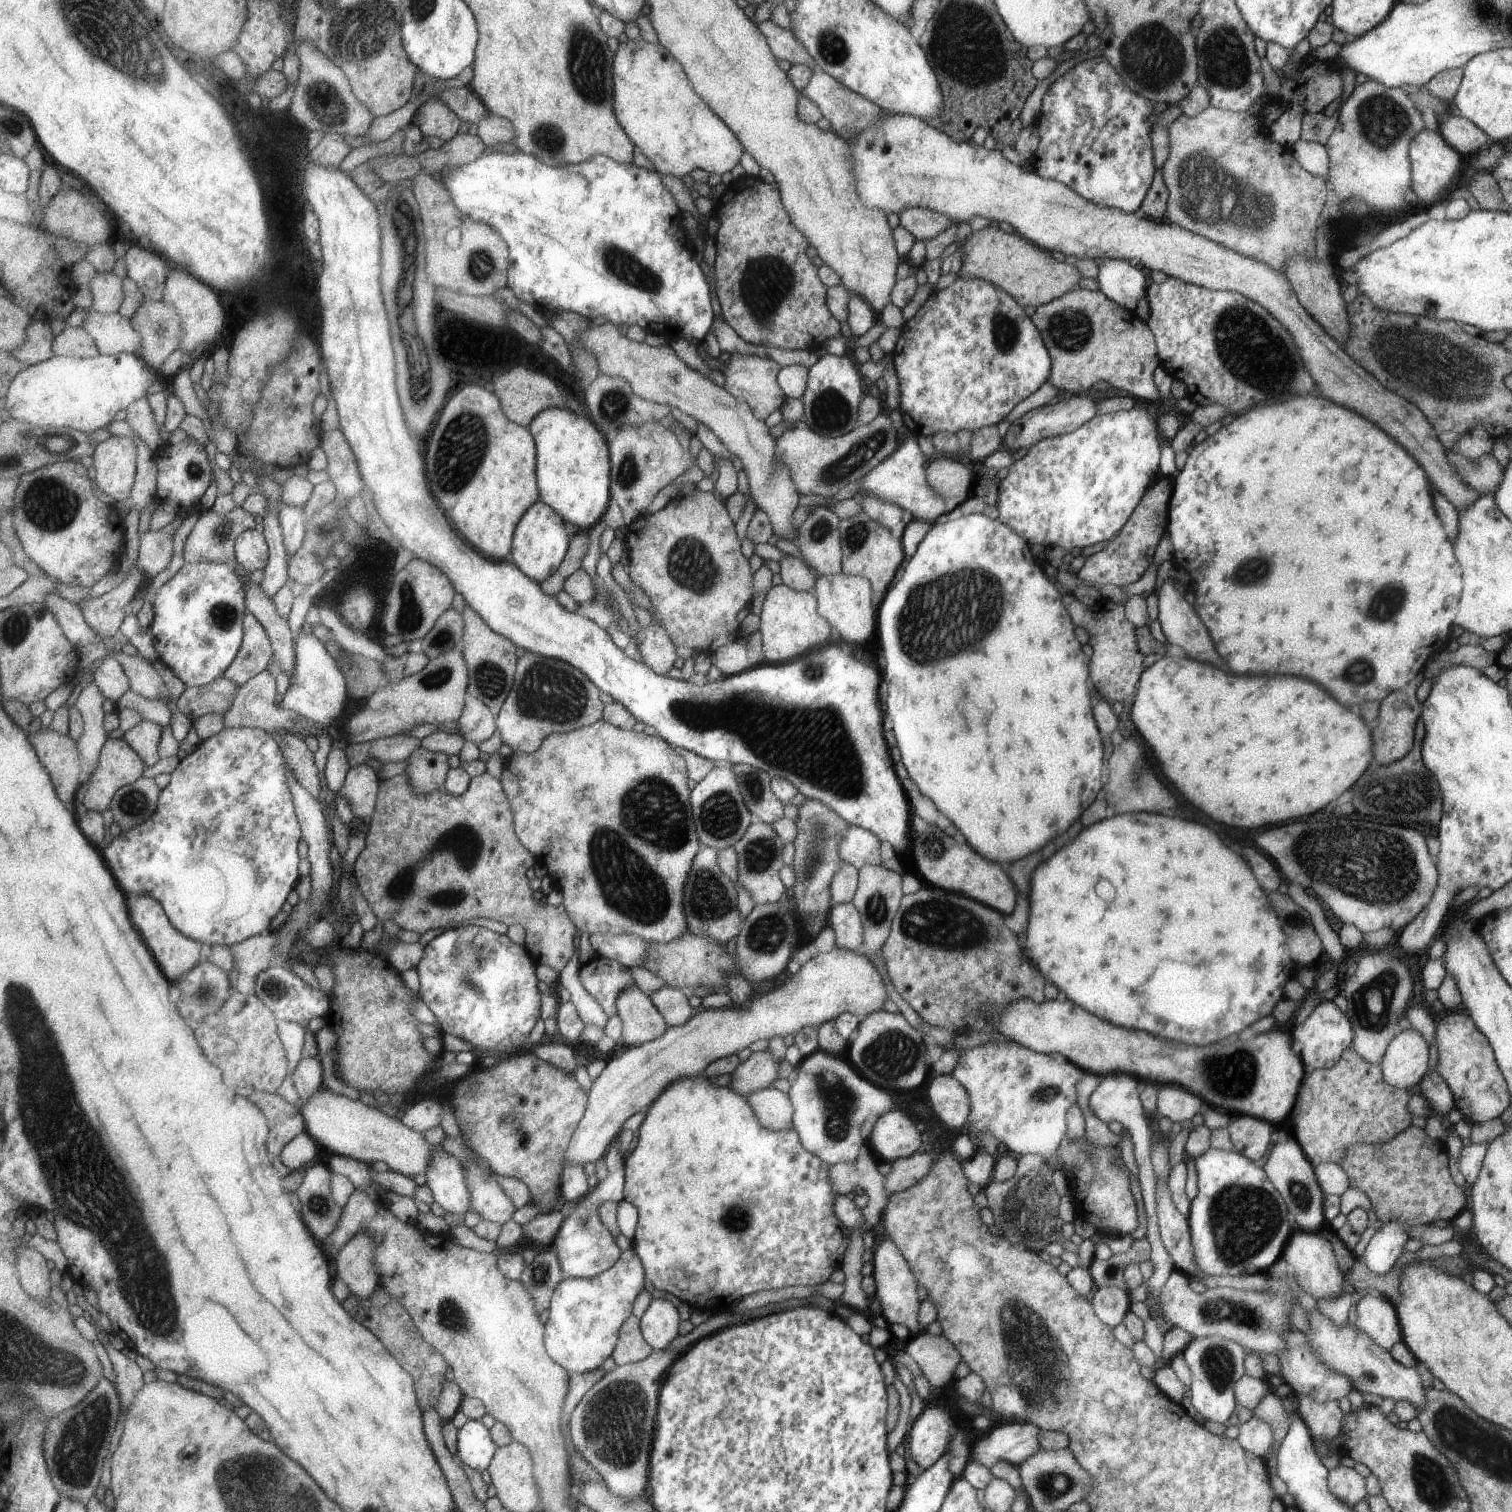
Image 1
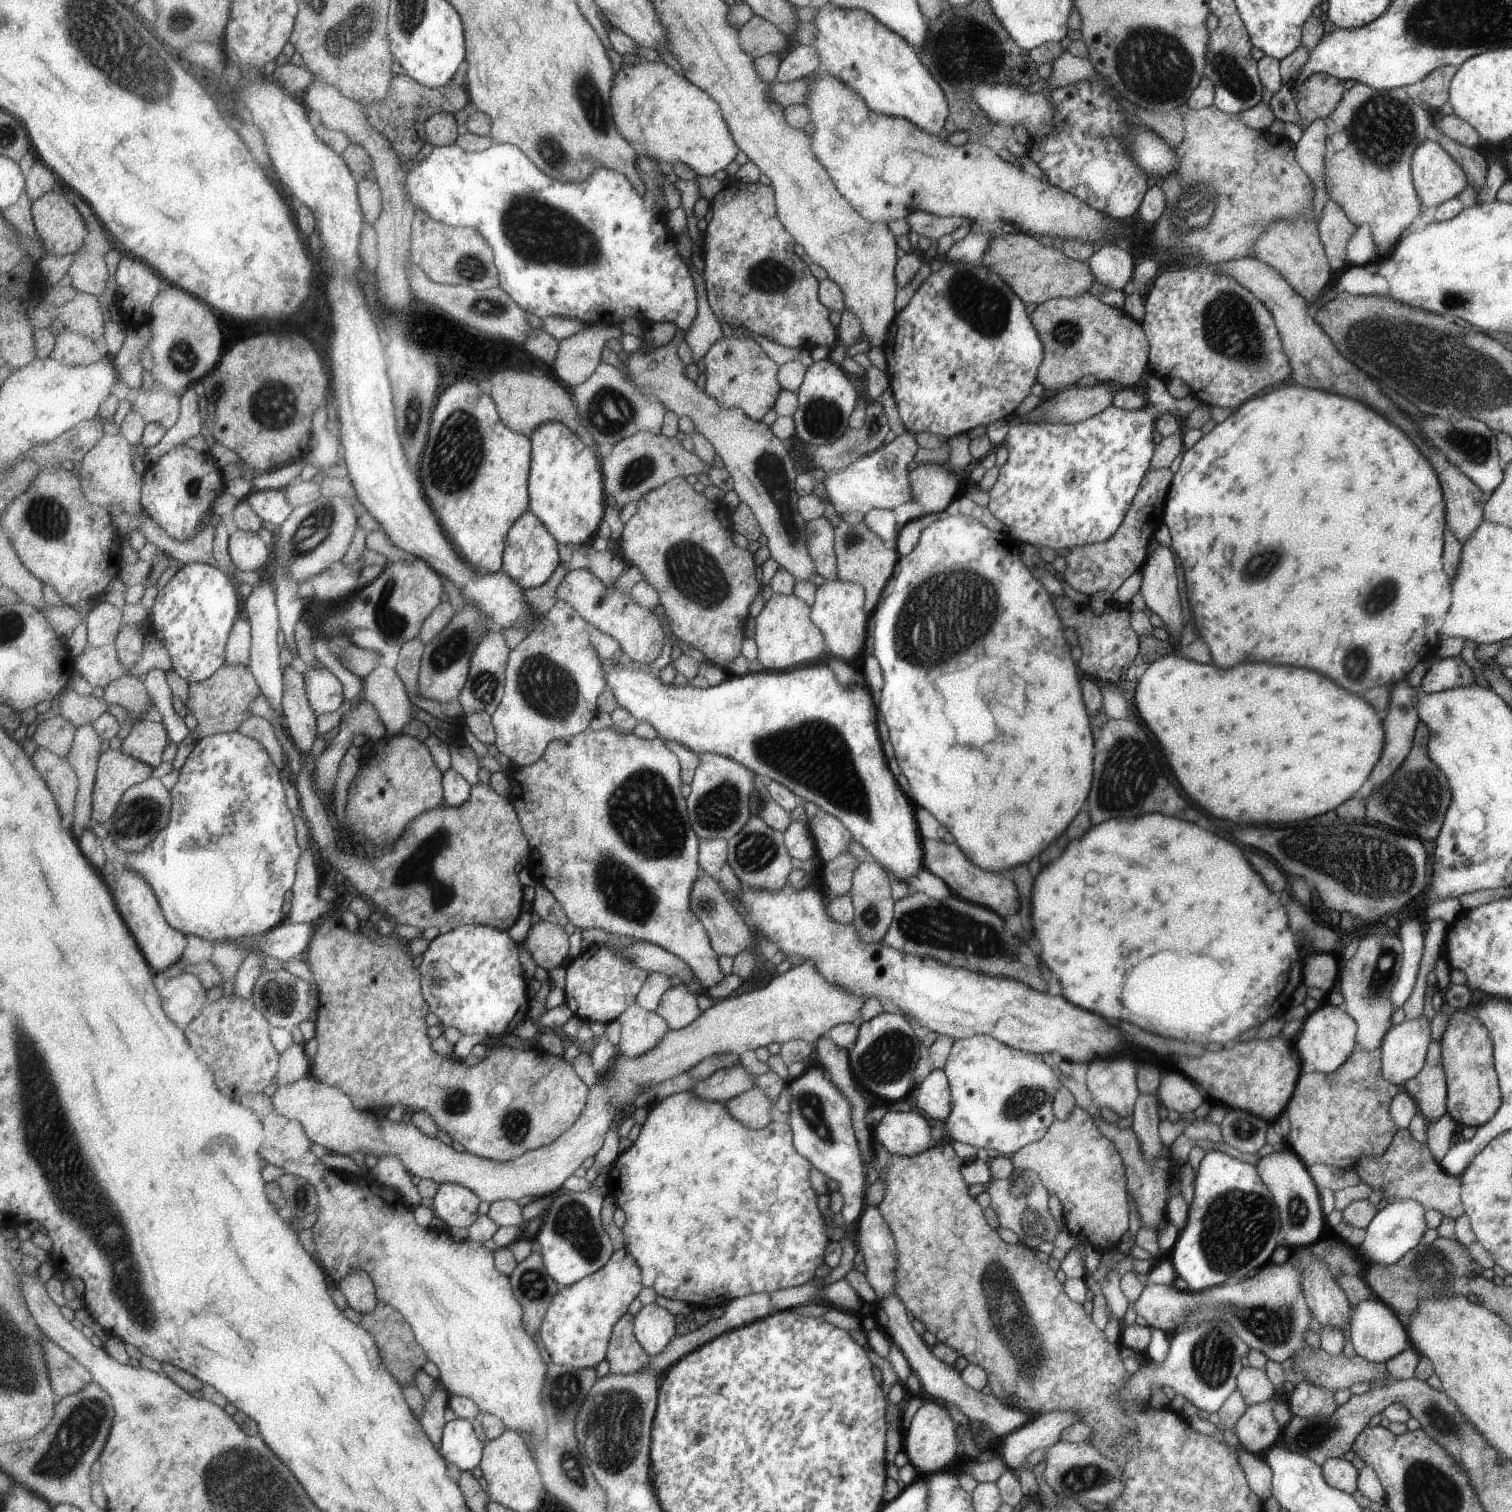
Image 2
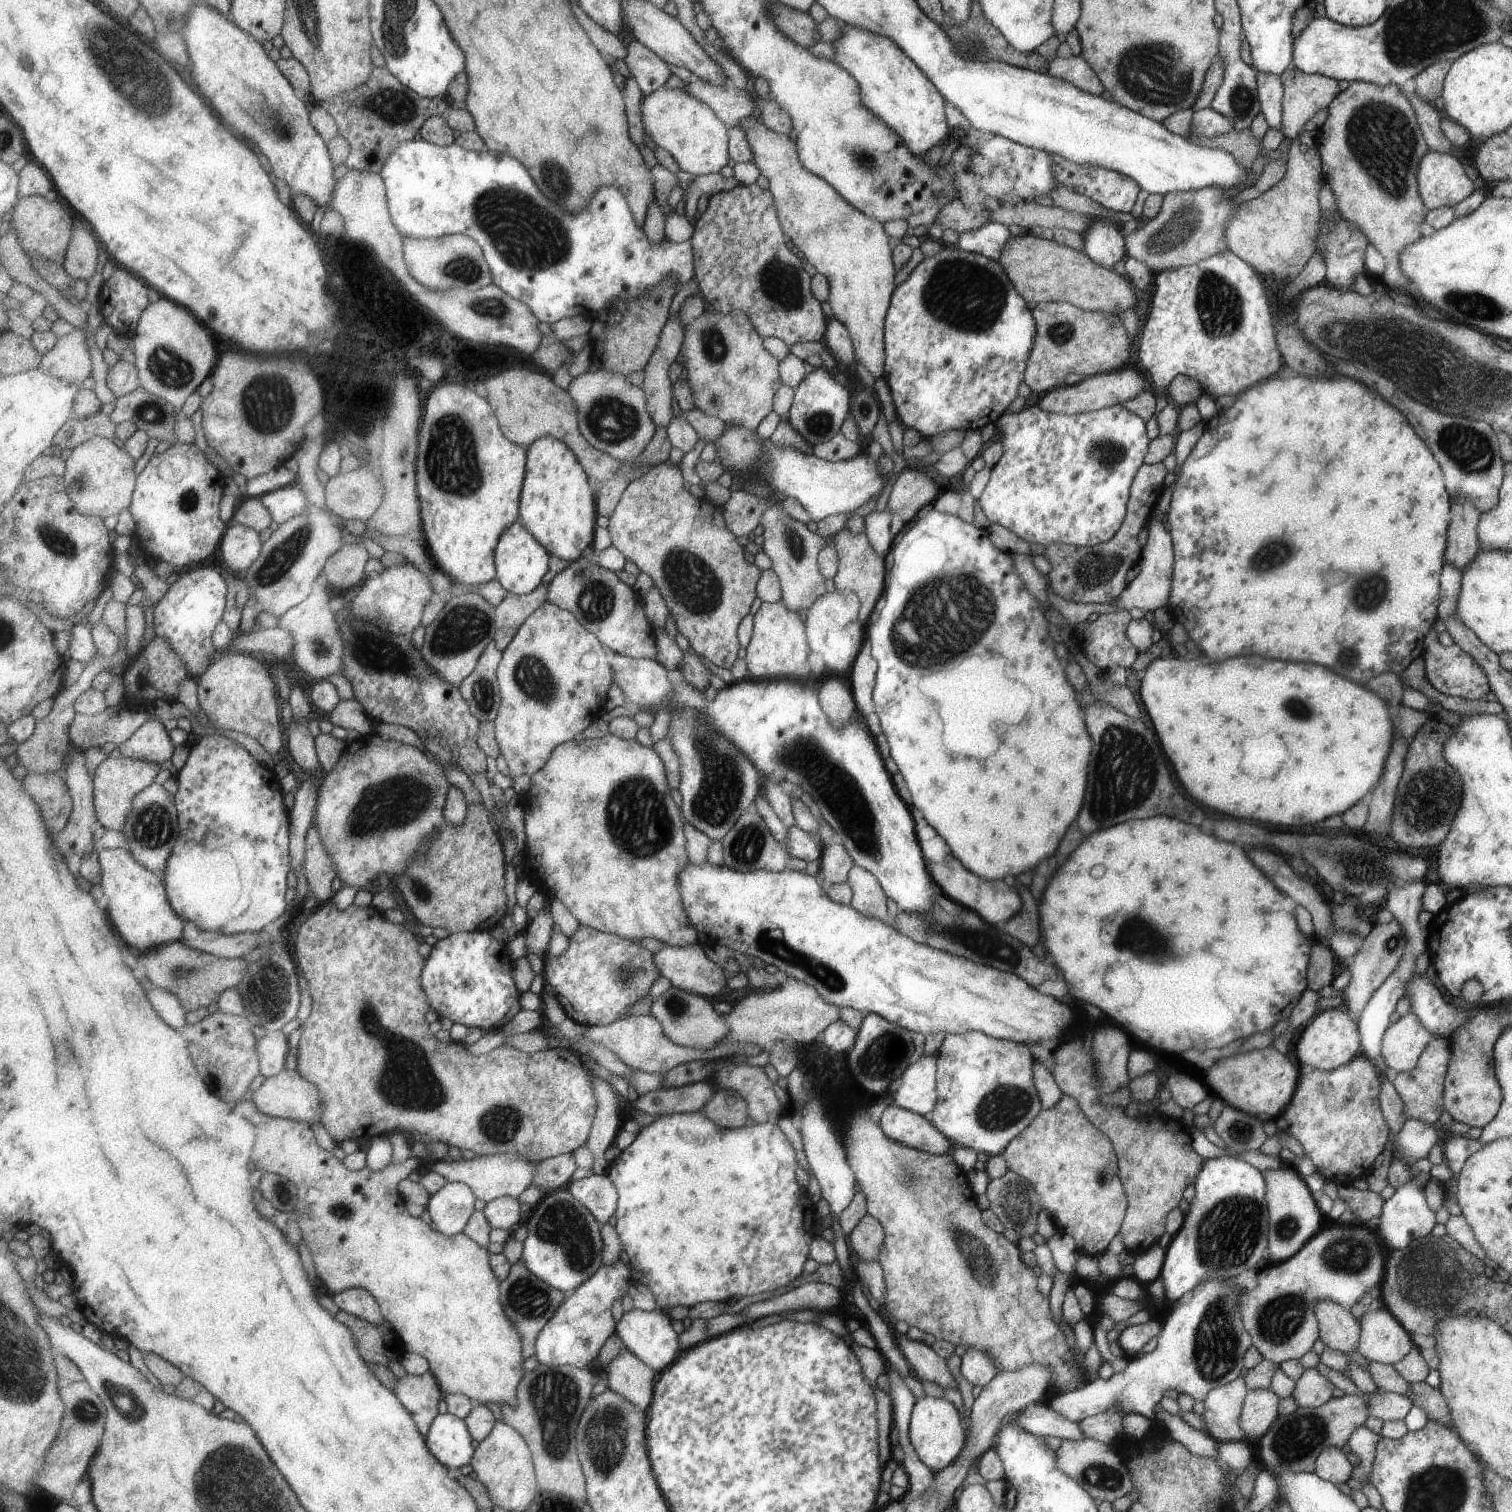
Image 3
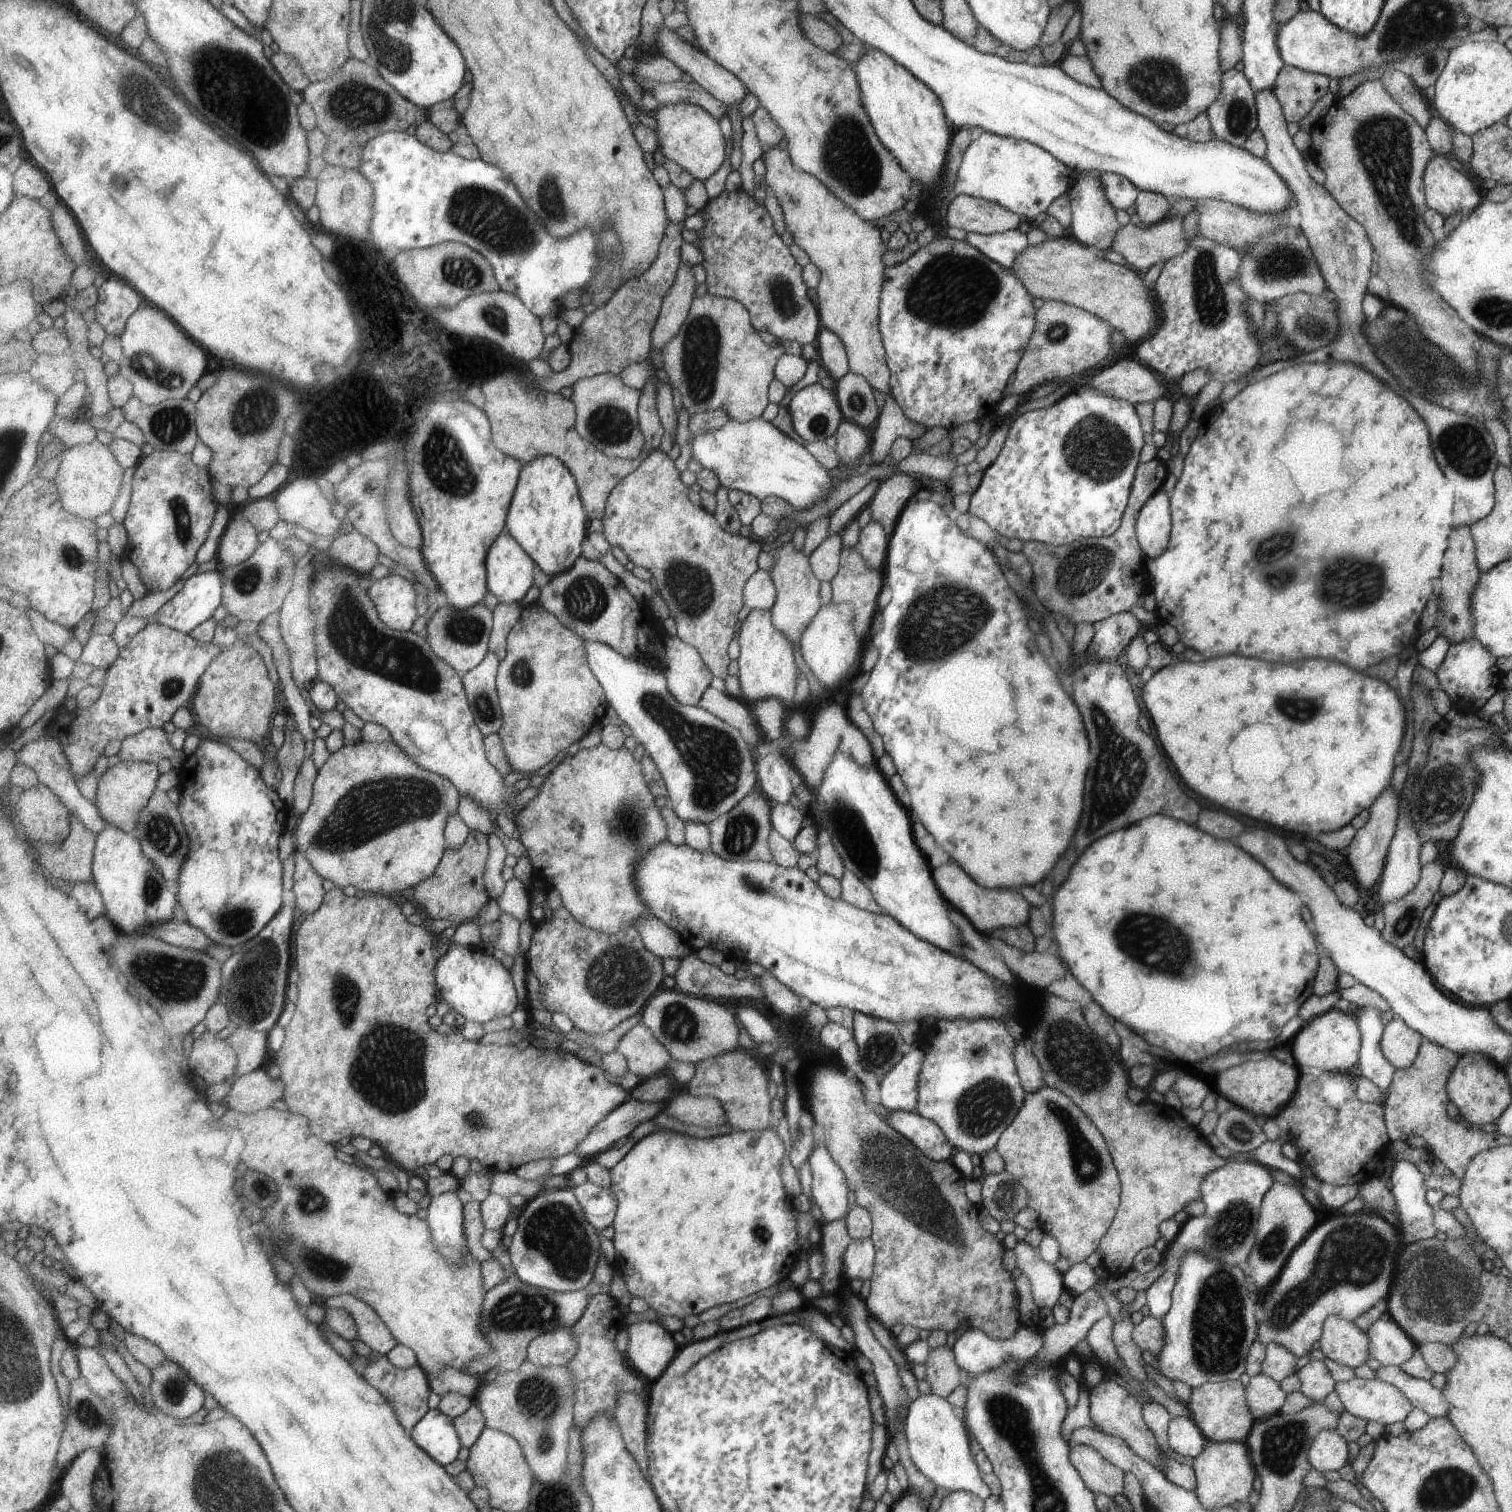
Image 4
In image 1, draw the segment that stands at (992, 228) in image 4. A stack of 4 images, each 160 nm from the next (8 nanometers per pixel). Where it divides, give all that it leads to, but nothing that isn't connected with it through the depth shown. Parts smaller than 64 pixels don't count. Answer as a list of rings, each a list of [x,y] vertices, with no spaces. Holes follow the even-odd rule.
[[[921,207],[901,210],[898,218],[899,225],[905,228],[913,236],[914,240],[923,242],[937,234],[941,234],[949,226],[958,224],[958,221],[953,220],[953,218],[948,218],[943,214]]]

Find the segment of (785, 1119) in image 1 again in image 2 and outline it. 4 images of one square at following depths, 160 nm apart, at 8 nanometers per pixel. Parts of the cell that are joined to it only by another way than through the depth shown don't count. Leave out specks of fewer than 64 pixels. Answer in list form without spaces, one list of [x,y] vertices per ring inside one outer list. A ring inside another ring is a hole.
[[[759,1087],[751,1088],[724,1104],[733,1114],[733,1118],[737,1118],[745,1127],[761,1129],[772,1122],[769,1111],[773,1105],[769,1102],[769,1096]]]

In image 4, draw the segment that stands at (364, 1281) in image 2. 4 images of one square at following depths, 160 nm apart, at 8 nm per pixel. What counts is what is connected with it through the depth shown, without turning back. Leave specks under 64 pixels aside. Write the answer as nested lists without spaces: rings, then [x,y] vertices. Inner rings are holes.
[[[338,1294],[326,1298],[323,1307],[337,1307],[348,1310],[356,1320],[359,1340],[368,1345],[374,1353],[388,1355],[400,1344],[381,1315],[364,1300],[353,1294]]]

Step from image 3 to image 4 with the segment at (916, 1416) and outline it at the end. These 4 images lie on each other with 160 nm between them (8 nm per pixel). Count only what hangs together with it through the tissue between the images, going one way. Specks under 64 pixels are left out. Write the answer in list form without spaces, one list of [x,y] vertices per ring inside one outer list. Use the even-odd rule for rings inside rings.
[[[931,1392],[919,1395],[909,1402],[904,1414],[902,1431],[910,1459],[935,1488],[970,1492],[985,1499],[991,1495],[991,1492],[981,1481],[981,1472],[969,1452],[965,1426],[961,1418],[955,1414],[957,1414],[955,1408],[949,1406],[947,1400]]]

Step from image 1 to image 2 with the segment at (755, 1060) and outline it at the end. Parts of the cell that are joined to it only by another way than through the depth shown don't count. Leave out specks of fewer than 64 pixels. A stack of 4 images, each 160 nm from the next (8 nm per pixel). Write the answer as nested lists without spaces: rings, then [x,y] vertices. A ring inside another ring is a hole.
[[[743,1064],[719,1070],[714,1076],[697,1082],[691,1092],[704,1100],[725,1103],[755,1087],[755,1076]]]

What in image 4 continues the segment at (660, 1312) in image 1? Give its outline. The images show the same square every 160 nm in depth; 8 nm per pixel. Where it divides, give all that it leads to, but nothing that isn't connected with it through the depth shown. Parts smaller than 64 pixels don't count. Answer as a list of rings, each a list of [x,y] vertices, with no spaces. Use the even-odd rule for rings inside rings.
[[[643,1320],[626,1326],[630,1336],[627,1358],[641,1376],[650,1383],[663,1376],[680,1350],[673,1333],[659,1322]]]

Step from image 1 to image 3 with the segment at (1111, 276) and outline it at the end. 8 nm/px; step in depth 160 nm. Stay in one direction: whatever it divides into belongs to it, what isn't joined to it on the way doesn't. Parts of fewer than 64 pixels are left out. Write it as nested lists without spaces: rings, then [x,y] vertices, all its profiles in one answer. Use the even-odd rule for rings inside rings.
[[[1095,218],[1082,236],[1084,254],[1105,269],[1113,270],[1113,264],[1127,254],[1121,234],[1109,219]]]

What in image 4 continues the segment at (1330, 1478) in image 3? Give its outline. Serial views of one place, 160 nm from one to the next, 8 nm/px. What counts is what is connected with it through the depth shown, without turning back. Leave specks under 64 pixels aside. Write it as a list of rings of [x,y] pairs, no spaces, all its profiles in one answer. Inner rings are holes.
[[[1319,1431],[1308,1448],[1308,1461],[1323,1473],[1337,1470],[1347,1462],[1347,1444],[1333,1431]]]

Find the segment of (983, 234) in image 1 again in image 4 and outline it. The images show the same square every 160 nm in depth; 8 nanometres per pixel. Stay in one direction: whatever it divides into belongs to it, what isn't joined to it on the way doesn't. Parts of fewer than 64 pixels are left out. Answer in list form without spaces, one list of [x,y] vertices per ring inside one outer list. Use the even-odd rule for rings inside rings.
[[[1069,235],[1048,237],[1034,246],[1029,245],[1015,260],[1012,273],[1024,284],[1030,295],[1044,301],[1061,301],[1081,310],[1088,310],[1109,322],[1125,337],[1125,345],[1155,333],[1157,318],[1141,278],[1127,265],[1110,263],[1095,247],[1082,245]]]

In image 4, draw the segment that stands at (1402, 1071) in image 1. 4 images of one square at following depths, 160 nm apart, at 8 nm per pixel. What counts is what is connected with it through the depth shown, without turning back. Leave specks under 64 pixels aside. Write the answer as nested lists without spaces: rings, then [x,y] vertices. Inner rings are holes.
[[[1393,1016],[1382,1030],[1380,1049],[1389,1064],[1395,1069],[1404,1069],[1416,1060],[1422,1040],[1417,1031]]]

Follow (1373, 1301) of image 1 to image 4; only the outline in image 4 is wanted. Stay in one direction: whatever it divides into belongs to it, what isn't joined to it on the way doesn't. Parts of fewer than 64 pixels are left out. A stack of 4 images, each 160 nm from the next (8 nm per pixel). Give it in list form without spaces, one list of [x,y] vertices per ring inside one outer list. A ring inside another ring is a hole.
[[[1388,1316],[1374,1320],[1366,1334],[1369,1354],[1381,1365],[1399,1366],[1417,1351],[1417,1344]]]

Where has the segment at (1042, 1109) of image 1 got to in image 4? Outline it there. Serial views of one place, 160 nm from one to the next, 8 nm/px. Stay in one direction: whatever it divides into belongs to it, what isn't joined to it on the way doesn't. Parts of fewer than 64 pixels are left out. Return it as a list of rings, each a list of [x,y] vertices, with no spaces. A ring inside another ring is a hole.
[[[984,1018],[976,1021],[941,1019],[931,1026],[931,1030],[919,1035],[917,1045],[924,1051],[924,1061],[920,1068],[919,1085],[916,1086],[917,1104],[913,1111],[936,1123],[955,1149],[970,1155],[988,1153],[1024,1104],[1023,1084],[1016,1073],[1015,1041],[1003,1023]]]

